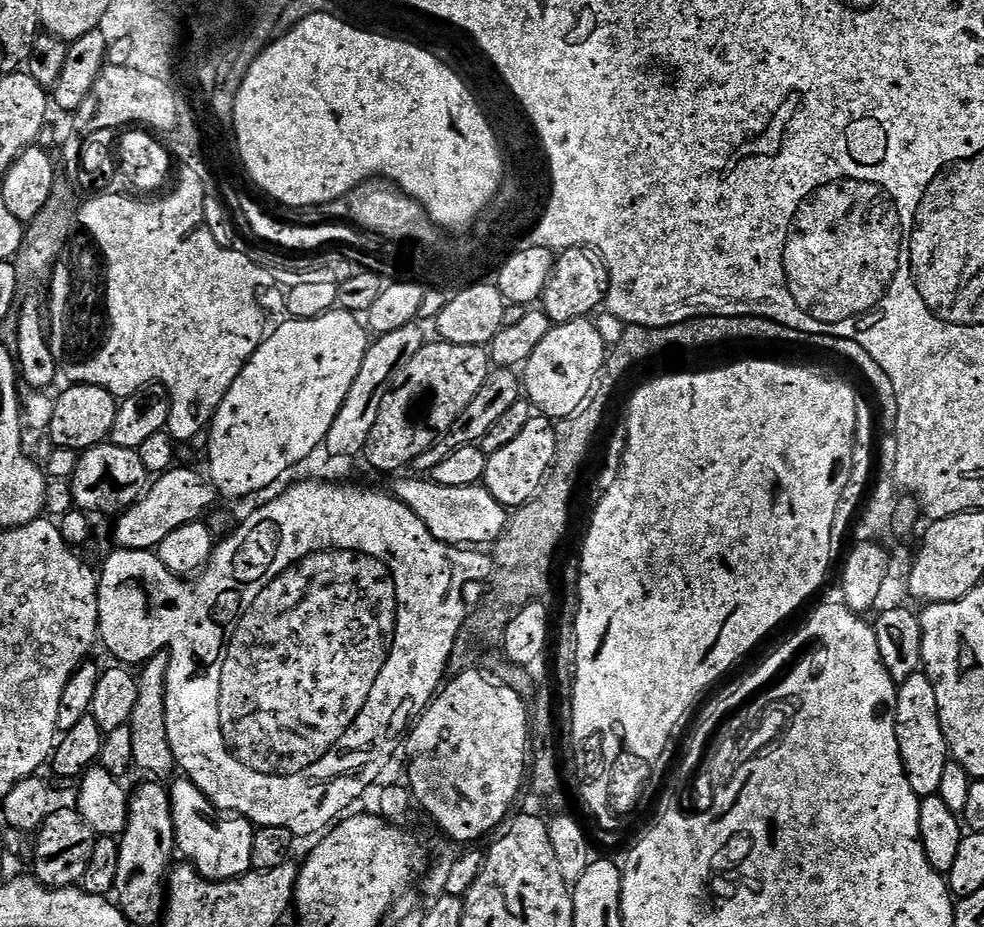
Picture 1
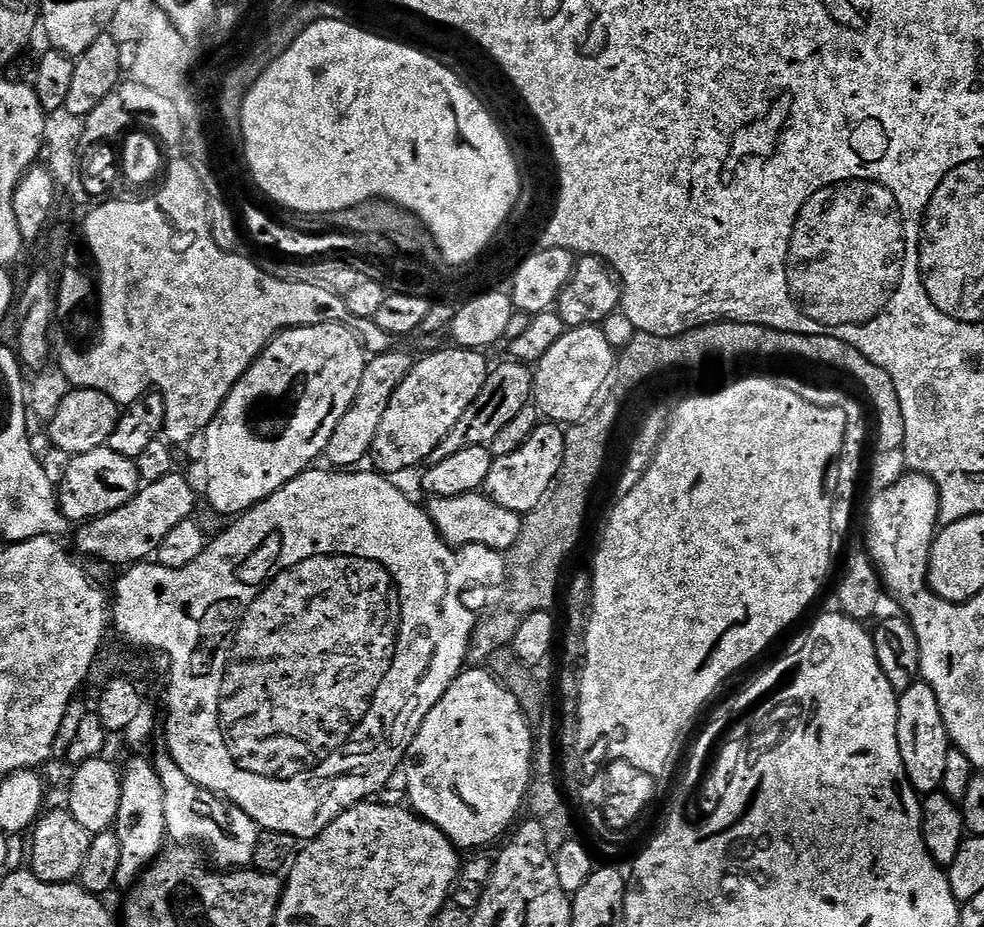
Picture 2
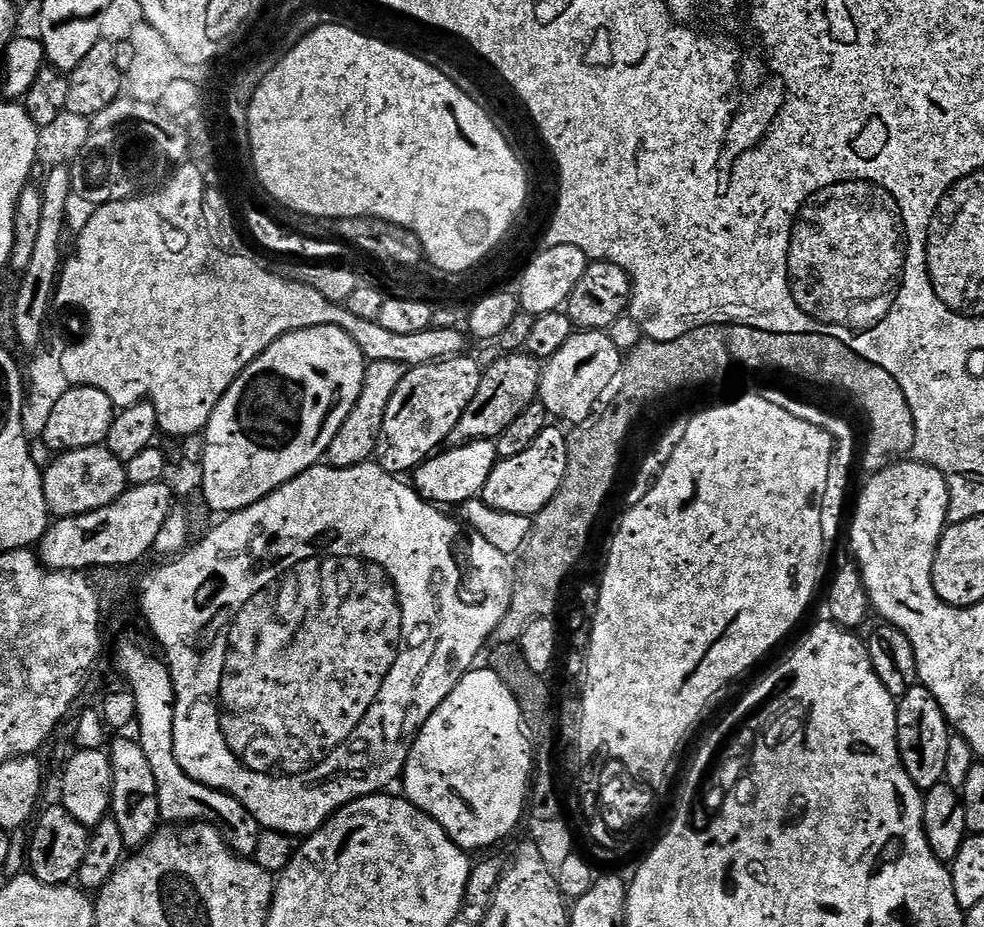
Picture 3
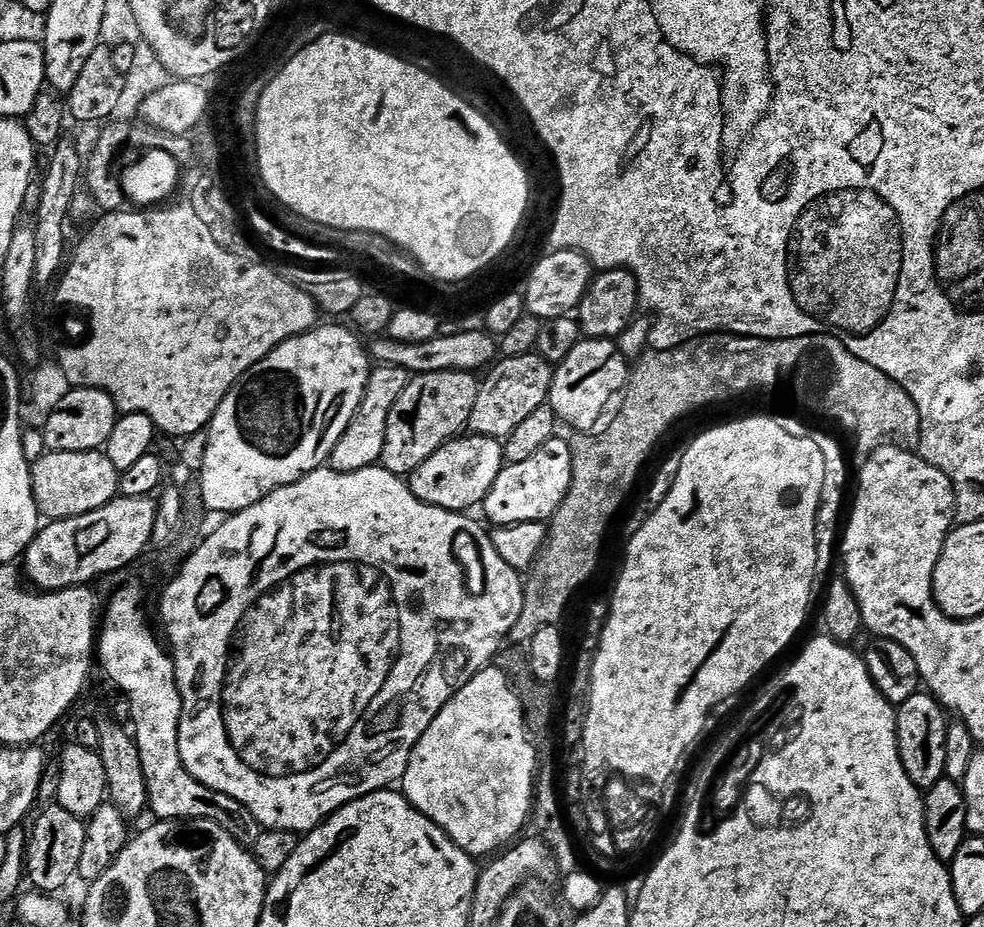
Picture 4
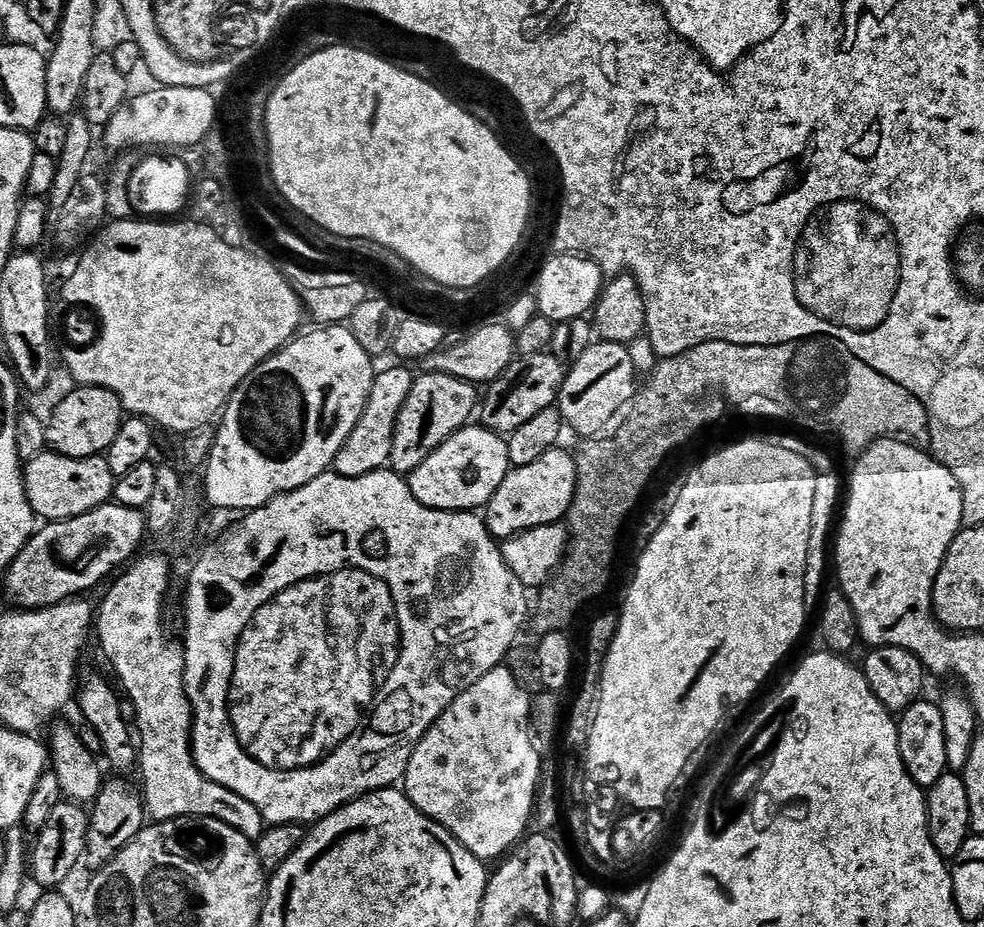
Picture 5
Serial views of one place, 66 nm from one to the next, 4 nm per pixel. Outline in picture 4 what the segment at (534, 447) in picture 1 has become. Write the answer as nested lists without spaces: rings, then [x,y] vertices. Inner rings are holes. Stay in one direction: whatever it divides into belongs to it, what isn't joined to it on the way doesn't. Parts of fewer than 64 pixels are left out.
[[[560,439],[546,442],[538,454],[522,462],[505,463],[482,505],[483,519],[489,525],[505,528],[522,522],[551,521],[558,506],[562,506],[562,498],[566,498],[572,481],[572,445],[567,439]]]

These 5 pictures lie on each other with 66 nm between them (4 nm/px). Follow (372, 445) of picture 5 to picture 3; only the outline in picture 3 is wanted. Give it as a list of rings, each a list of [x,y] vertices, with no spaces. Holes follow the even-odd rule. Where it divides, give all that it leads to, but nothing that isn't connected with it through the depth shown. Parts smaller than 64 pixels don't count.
[[[371,362],[365,367],[362,378],[362,394],[358,394],[358,402],[346,414],[346,422],[342,422],[342,430],[334,434],[334,442],[330,442],[326,453],[326,463],[330,468],[349,468],[369,463],[376,455],[378,438],[382,430],[382,418],[386,418],[386,406],[390,406],[390,398],[394,398],[394,390],[406,378],[408,369],[398,362]]]

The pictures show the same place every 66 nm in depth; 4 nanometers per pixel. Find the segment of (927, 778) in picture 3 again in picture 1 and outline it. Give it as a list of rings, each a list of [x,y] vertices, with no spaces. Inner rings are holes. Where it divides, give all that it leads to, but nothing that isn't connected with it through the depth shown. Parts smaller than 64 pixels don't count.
[[[918,671],[899,685],[896,693],[896,733],[898,750],[906,770],[906,778],[917,796],[934,796],[942,783],[942,773],[950,763],[948,743],[942,734],[942,722],[938,710],[938,694],[935,686],[923,671]]]

